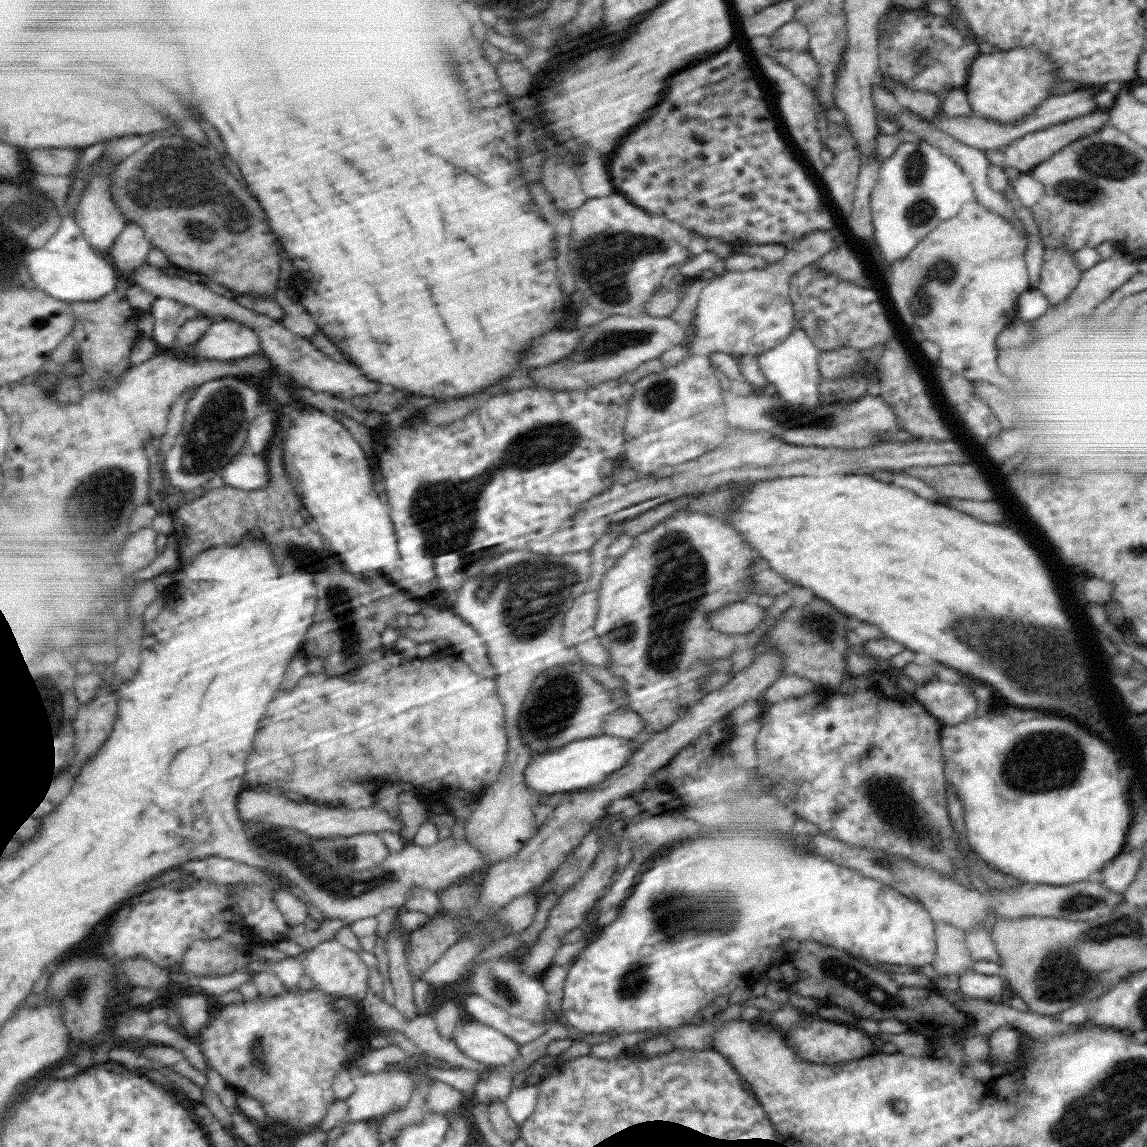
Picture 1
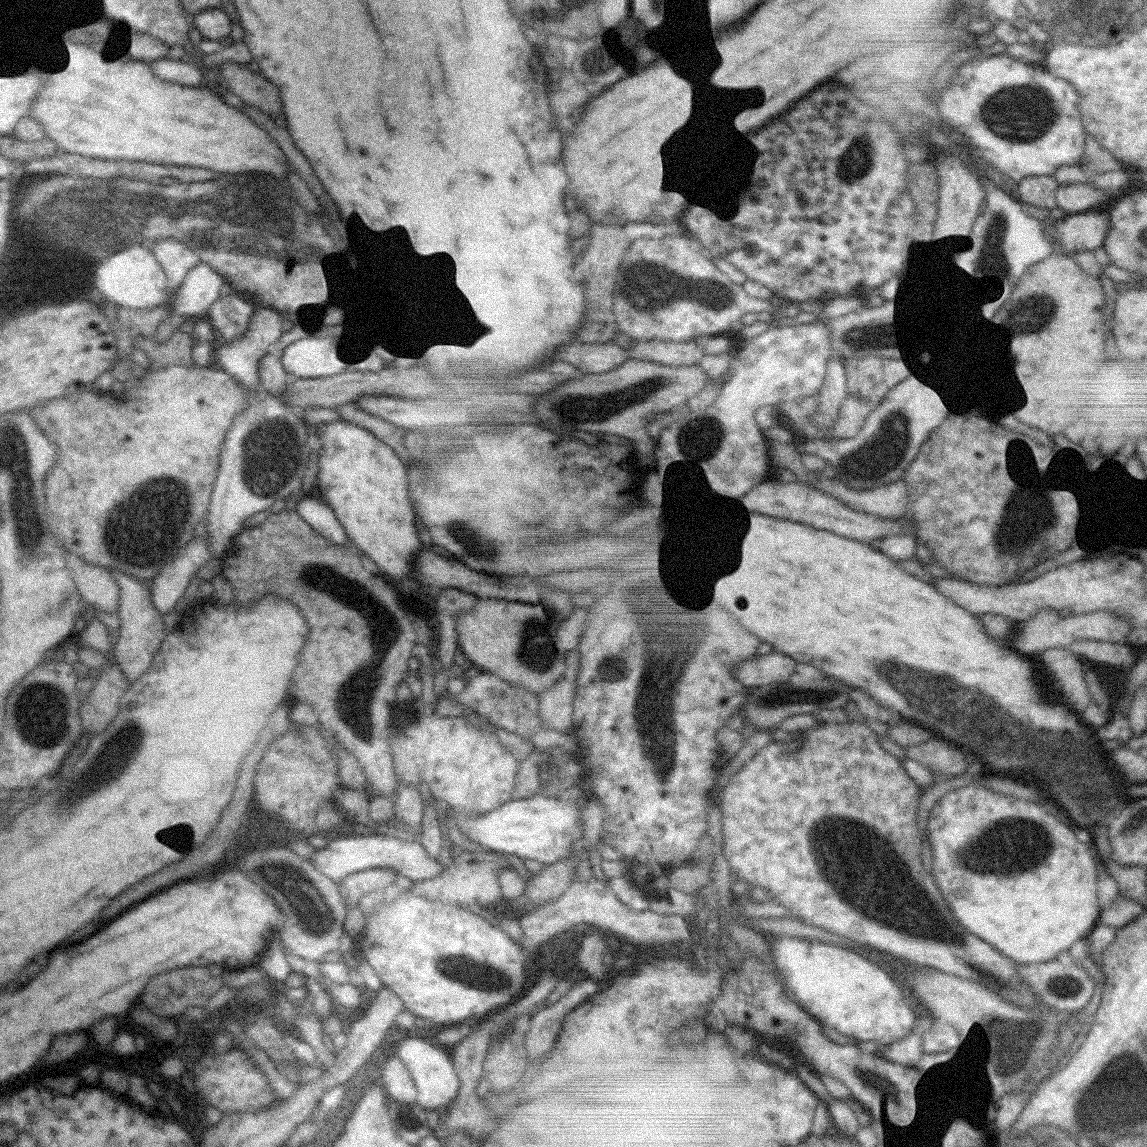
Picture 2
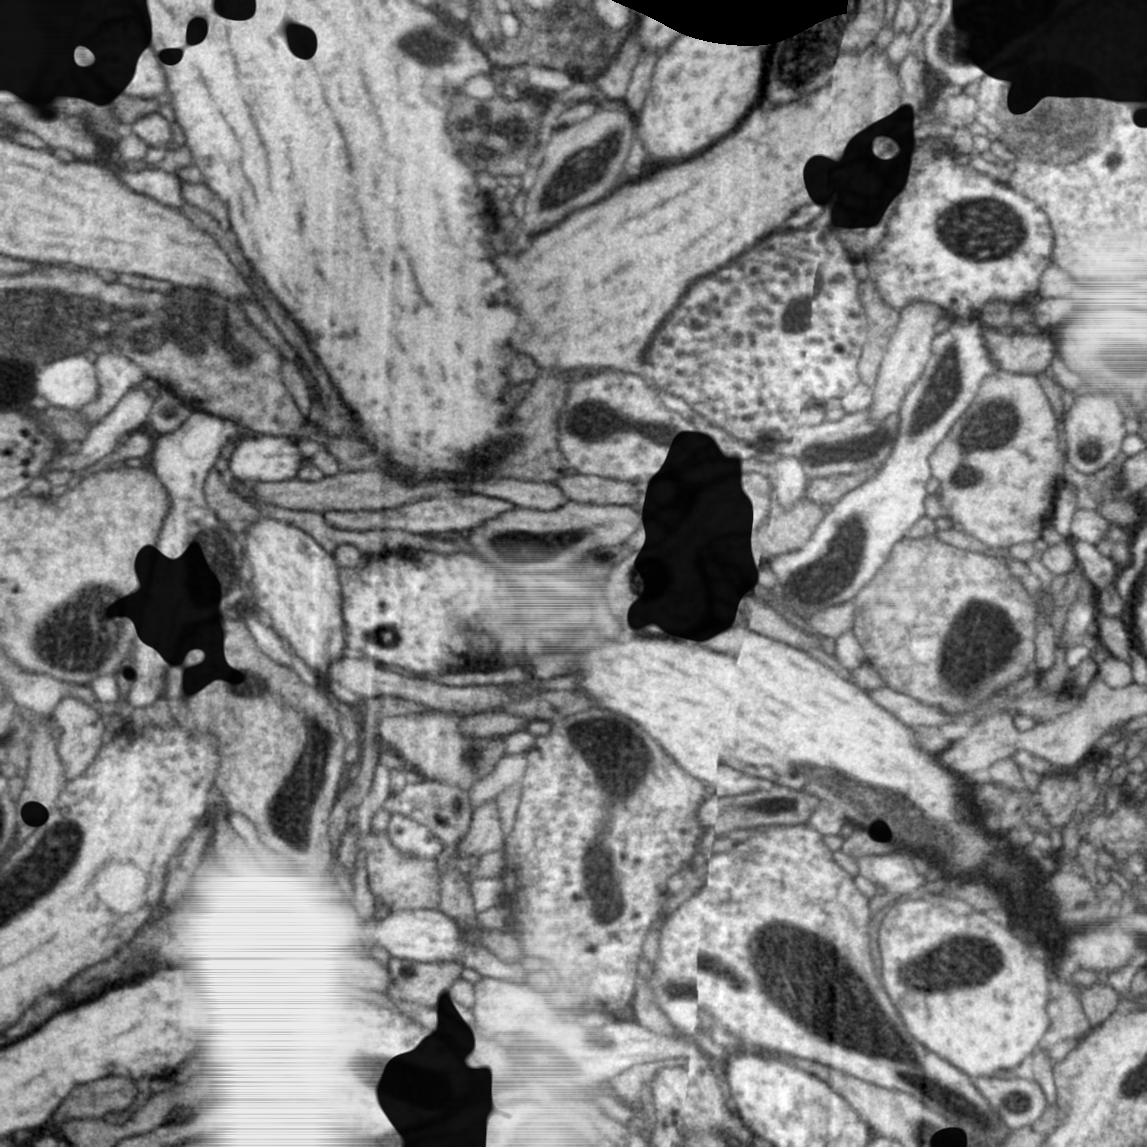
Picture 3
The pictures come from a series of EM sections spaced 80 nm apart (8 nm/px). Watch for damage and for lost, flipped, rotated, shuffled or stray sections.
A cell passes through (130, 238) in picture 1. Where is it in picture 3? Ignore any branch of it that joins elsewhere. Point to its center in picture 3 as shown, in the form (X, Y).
(133, 411)

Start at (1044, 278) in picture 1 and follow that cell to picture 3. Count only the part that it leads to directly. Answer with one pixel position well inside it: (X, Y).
(1094, 432)

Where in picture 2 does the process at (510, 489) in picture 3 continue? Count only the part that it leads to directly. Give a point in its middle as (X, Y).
(595, 358)

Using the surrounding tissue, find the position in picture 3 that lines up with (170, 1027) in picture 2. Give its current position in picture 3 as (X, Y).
(96, 1136)

